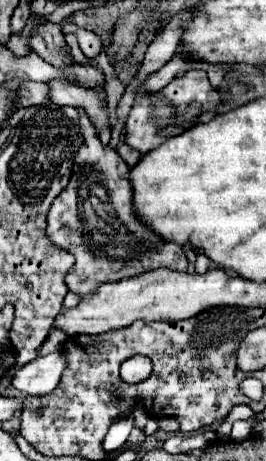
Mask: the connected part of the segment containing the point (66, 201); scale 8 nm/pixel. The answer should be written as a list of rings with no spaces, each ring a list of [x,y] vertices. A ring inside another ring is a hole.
[[[80,109],[84,145],[74,157],[74,171],[68,187],[54,199],[48,215],[48,237],[76,257],[66,285],[78,297],[88,297],[100,285],[138,277],[146,271],[168,267],[186,271],[188,259],[182,247],[166,241],[152,231],[134,211],[134,191],[128,181],[130,167],[110,147],[102,147],[98,133],[86,113]]]

